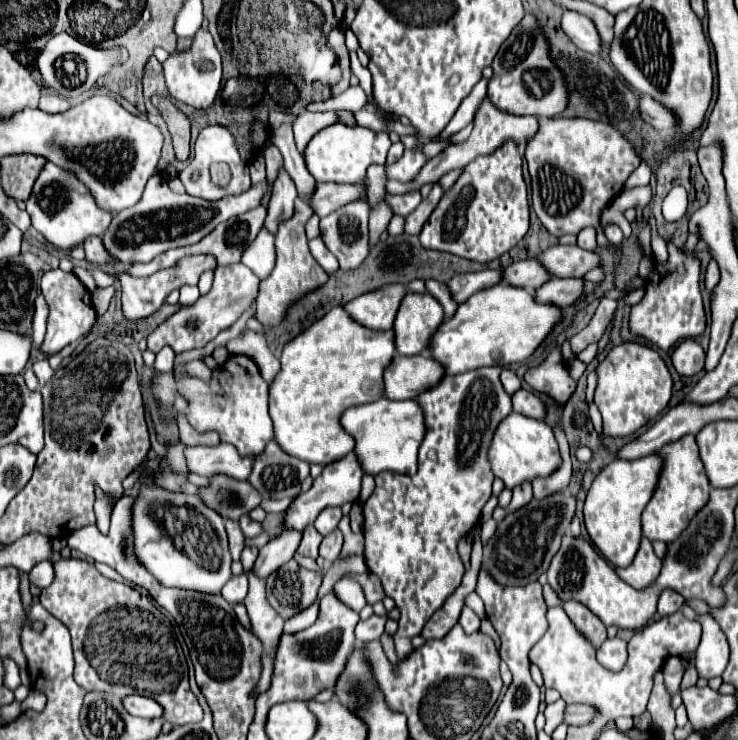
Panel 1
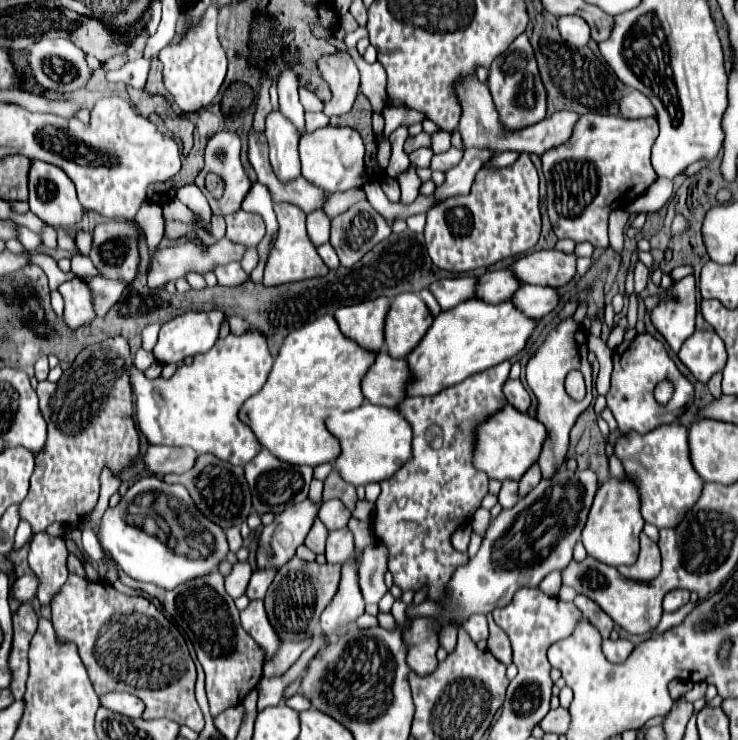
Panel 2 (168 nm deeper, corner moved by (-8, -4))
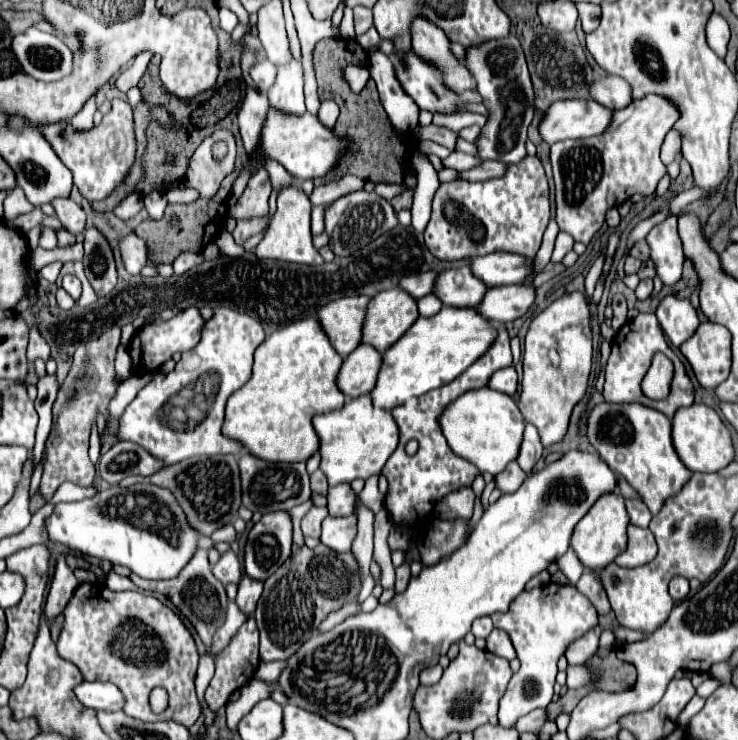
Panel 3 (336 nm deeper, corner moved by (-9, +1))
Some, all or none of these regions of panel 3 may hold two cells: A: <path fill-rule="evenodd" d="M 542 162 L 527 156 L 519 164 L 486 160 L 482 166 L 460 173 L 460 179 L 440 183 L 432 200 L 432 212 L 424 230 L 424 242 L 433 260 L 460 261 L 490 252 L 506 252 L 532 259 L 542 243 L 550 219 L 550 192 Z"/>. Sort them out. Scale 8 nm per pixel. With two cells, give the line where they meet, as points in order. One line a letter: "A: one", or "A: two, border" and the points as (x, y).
A: two, border (507, 166), (506, 171), (501, 176), (479, 180), (460, 179)

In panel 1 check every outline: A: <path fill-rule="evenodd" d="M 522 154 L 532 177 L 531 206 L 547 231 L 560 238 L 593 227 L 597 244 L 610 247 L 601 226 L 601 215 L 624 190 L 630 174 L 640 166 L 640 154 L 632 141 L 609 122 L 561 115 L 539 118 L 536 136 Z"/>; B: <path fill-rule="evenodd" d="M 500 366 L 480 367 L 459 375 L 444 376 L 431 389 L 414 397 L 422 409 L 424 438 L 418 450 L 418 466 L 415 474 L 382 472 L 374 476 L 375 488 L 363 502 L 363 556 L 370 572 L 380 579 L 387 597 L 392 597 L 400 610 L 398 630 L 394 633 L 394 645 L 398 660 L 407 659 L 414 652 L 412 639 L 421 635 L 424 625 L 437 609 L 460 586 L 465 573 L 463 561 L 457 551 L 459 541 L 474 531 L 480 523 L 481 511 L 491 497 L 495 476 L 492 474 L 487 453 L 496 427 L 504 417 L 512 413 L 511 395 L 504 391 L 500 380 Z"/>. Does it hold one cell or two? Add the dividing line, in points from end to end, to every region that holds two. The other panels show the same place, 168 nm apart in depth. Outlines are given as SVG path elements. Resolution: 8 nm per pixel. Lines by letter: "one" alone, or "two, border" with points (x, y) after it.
A: one
B: one

